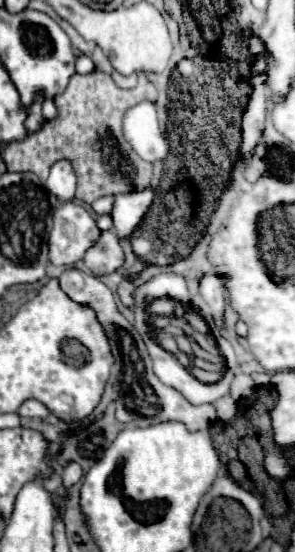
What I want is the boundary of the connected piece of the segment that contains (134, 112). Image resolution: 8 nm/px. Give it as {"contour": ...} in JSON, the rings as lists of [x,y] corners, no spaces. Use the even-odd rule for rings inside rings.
{"contour":[[[140,101],[128,109],[124,115],[124,137],[132,149],[150,163],[168,155],[168,143],[160,131],[156,107],[152,101]]]}

